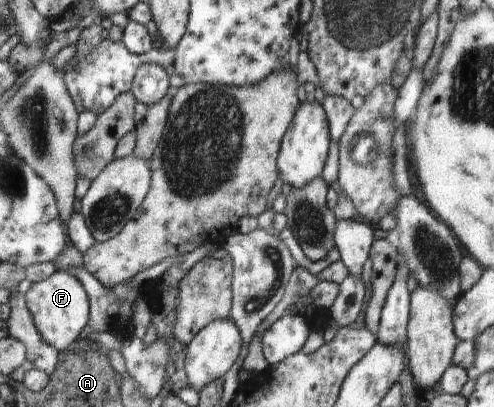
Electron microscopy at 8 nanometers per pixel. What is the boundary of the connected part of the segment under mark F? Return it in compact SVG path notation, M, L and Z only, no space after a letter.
M56 270L50 278L32 284L24 297L34 324L45 343L60 352L66 351L71 343L81 337L90 319L90 301L82 283L75 276Z

